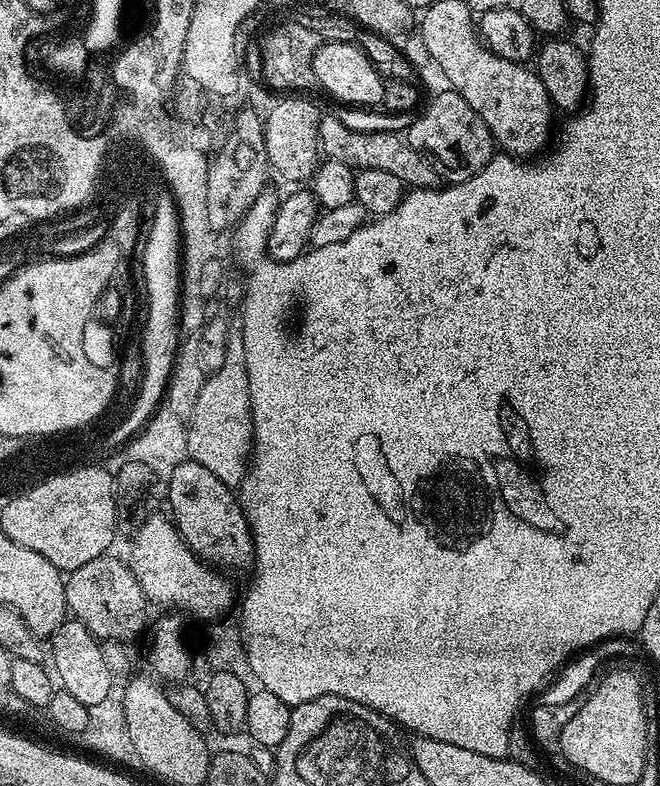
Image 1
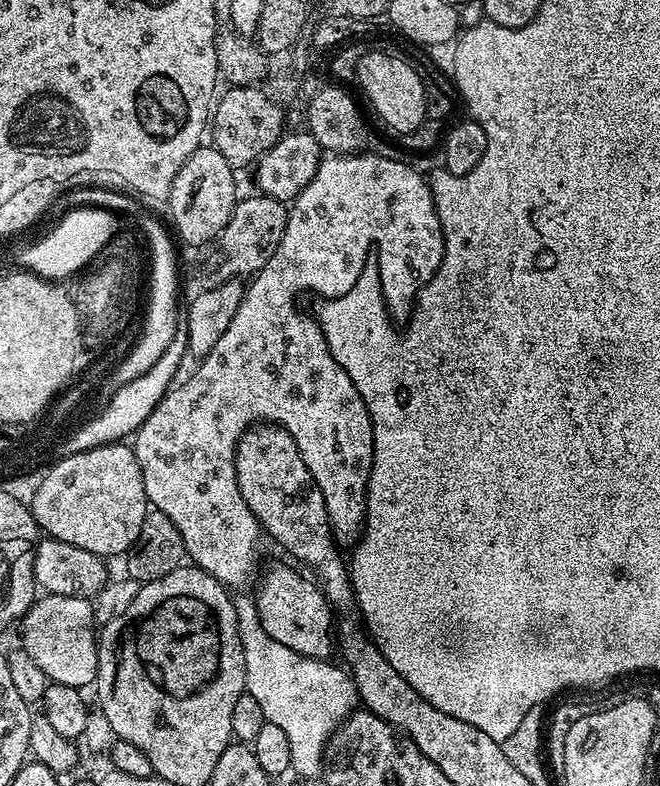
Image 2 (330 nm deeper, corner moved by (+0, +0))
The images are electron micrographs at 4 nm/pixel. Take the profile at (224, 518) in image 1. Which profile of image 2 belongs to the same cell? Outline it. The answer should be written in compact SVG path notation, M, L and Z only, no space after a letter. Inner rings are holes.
M288 564L265 567L255 585L256 613L262 622L262 630L266 630L274 642L282 642L282 646L290 646L290 650L306 658L331 661L334 656L333 610L316 581Z

